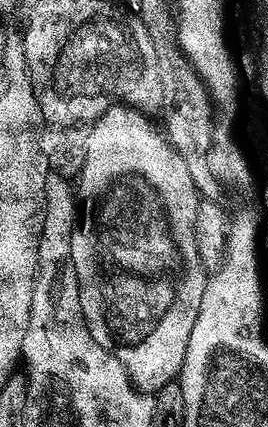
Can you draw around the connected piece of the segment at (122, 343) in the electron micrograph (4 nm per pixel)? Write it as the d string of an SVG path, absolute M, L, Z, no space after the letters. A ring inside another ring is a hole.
M111 105L100 116L96 126L88 136L88 144L84 152L84 163L78 171L80 189L78 185L78 220L76 228L72 231L70 255L74 263L74 271L78 275L78 299L82 303L82 315L88 324L90 335L98 347L113 350L126 367L128 378L137 389L152 395L157 389L166 387L166 383L177 380L180 369L186 359L186 347L190 343L190 331L194 331L194 319L198 319L198 307L202 307L202 295L208 286L210 276L204 268L198 253L198 235L196 234L196 220L200 210L202 196L194 185L193 176L190 175L186 161L168 140L165 130L152 122L153 118L143 109L134 109L130 105Z

